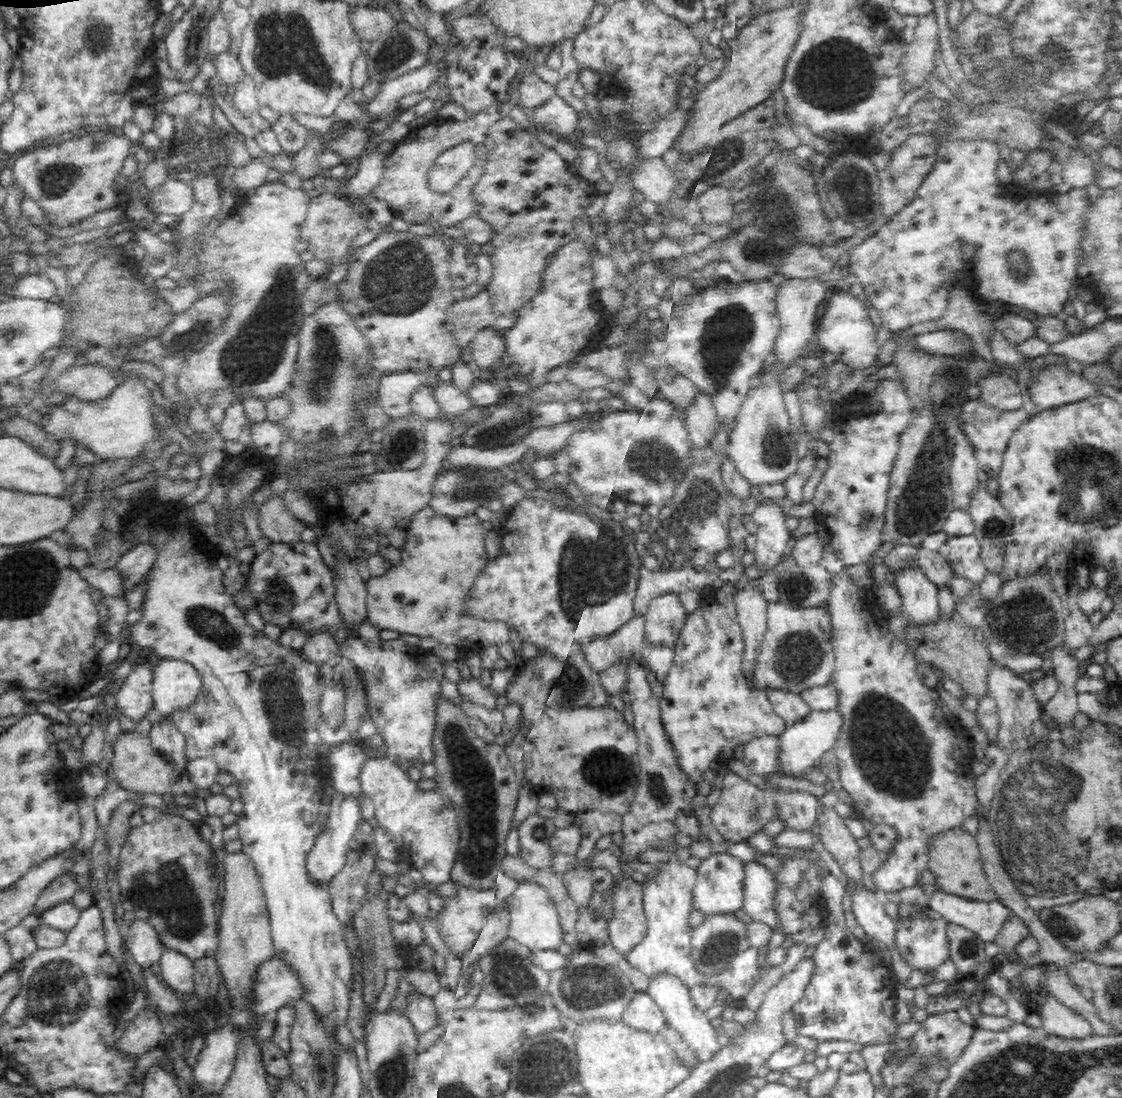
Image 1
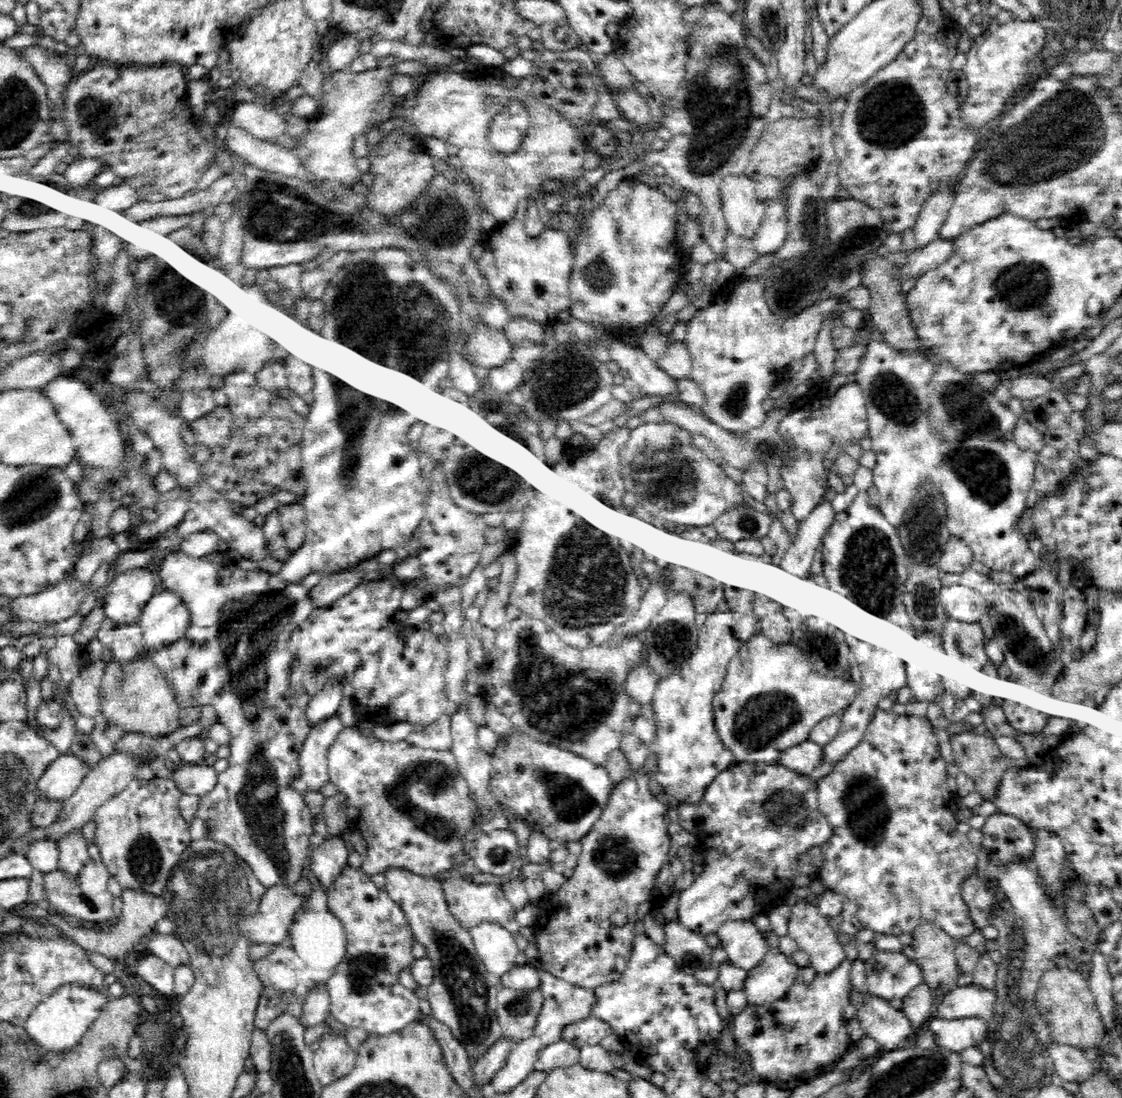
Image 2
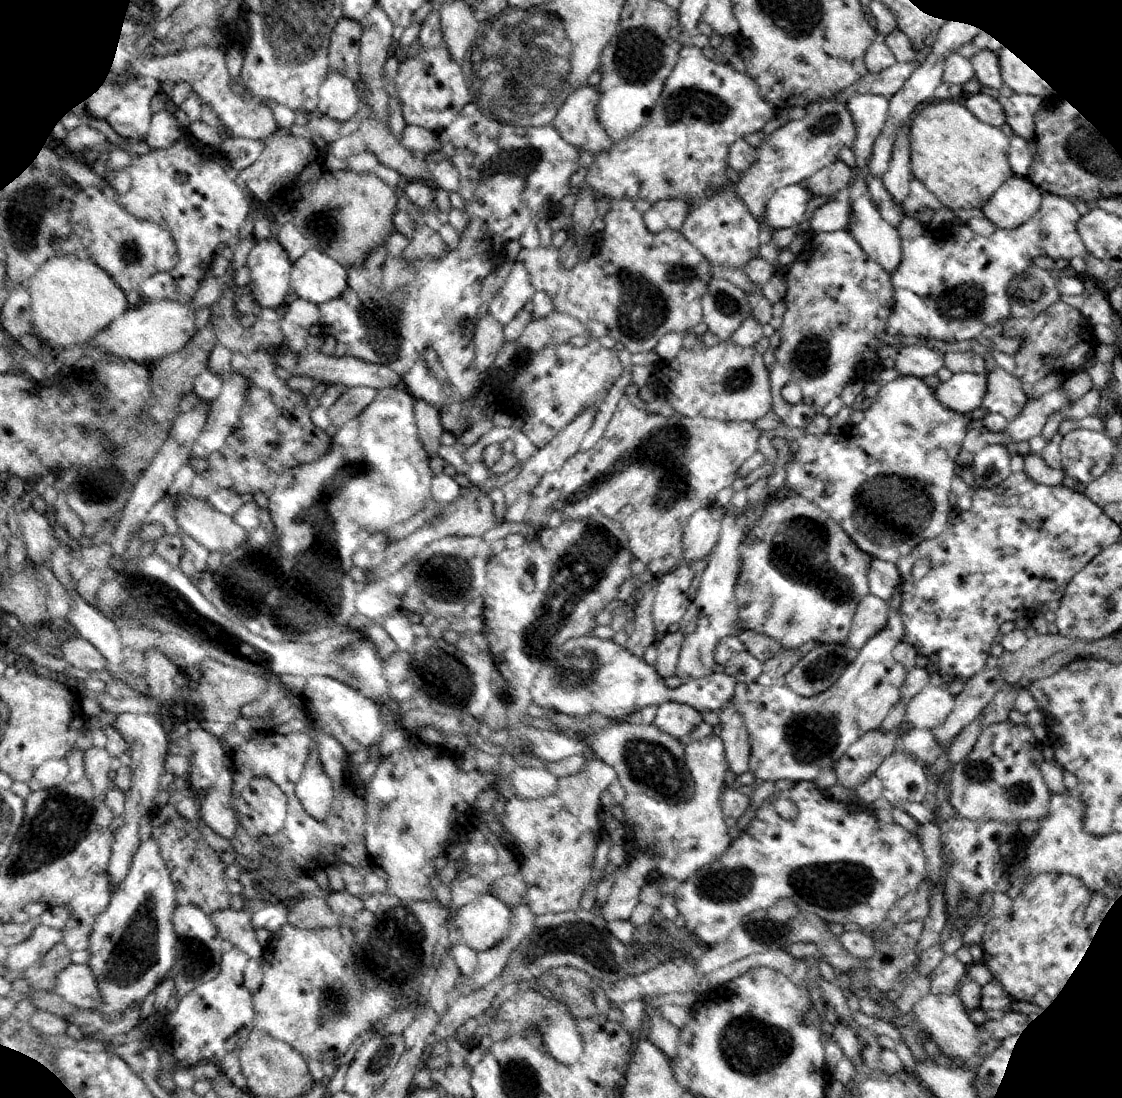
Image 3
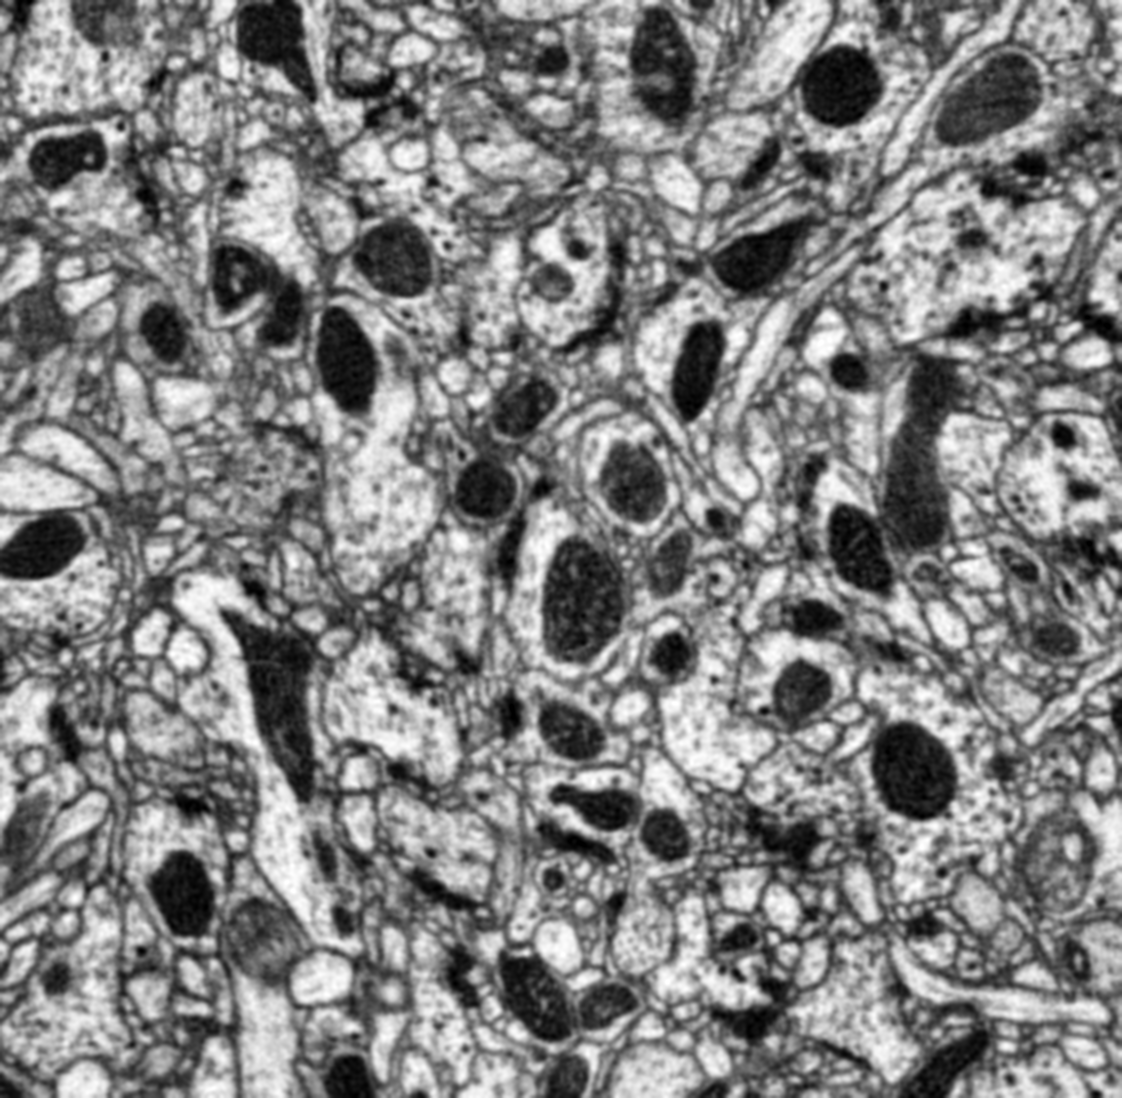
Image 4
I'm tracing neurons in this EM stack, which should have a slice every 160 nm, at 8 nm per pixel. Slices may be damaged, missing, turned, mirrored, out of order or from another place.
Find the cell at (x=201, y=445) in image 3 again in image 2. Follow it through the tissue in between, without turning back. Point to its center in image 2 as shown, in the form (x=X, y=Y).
(x=214, y=431)

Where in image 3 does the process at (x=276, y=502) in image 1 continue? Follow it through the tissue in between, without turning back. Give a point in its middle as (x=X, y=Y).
(x=352, y=403)

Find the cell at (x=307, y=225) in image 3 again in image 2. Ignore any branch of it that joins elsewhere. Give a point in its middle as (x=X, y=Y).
(x=136, y=697)

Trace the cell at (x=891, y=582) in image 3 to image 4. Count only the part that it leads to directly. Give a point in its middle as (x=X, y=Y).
(x=821, y=737)

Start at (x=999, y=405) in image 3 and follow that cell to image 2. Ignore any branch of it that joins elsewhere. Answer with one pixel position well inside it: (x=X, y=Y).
(x=770, y=980)

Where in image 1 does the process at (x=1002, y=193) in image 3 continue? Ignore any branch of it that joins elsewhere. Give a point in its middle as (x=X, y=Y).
(x=673, y=996)

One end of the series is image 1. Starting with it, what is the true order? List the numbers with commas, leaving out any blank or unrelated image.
1, 4, 2, 3

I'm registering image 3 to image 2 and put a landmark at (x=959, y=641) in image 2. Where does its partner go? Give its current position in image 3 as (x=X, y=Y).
(x=923, y=742)

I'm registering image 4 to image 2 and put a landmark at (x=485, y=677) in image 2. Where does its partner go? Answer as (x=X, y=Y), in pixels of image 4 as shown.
(x=512, y=723)

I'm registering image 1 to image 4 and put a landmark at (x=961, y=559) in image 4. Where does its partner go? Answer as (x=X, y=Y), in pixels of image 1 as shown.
(x=957, y=537)

